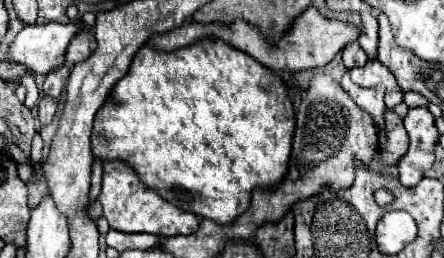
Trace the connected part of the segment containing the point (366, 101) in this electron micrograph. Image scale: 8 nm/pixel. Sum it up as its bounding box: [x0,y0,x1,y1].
[341,72,385,146]

